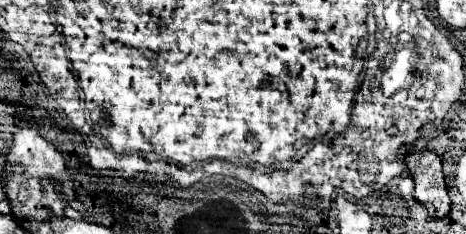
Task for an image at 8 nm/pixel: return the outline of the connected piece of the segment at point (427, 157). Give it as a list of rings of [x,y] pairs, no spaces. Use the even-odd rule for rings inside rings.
[[[418,151],[406,155],[406,165],[416,183],[414,197],[420,201],[430,217],[446,217],[450,211],[448,189],[444,183],[442,161],[434,151]]]

